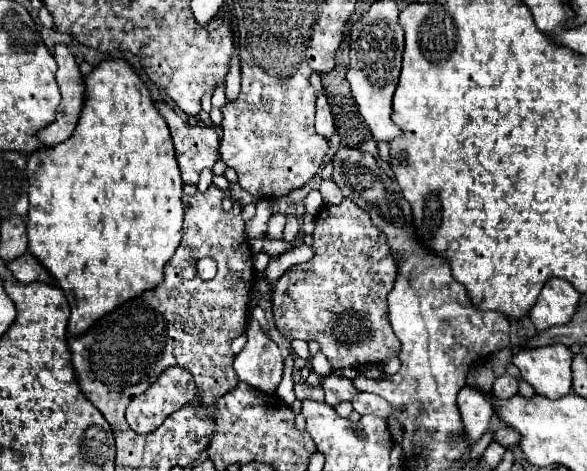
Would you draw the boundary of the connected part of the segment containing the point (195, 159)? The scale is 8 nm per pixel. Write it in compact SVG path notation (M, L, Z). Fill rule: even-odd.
M158 103L158 111L170 127L176 159L182 171L182 181L196 185L200 171L212 169L218 159L216 129L212 125L202 123L200 119L182 121L178 113L166 103Z

